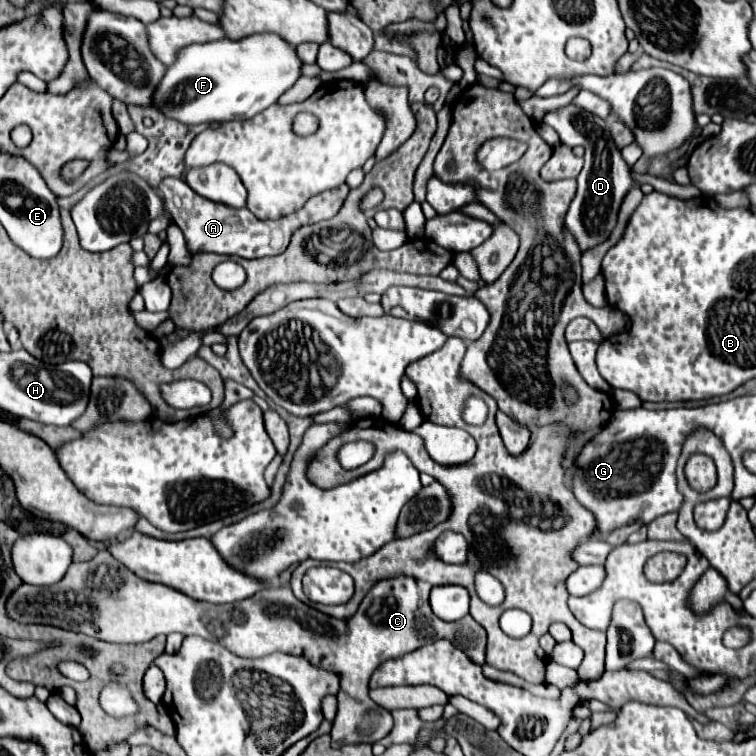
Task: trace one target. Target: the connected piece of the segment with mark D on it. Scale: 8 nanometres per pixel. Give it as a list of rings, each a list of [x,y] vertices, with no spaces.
[[[575,104],[551,110],[543,116],[543,124],[555,128],[561,142],[571,148],[571,144],[581,144],[585,148],[585,166],[581,174],[577,176],[577,196],[573,198],[569,212],[565,216],[565,226],[569,232],[577,238],[581,250],[587,250],[589,246],[601,244],[611,230],[617,224],[617,212],[619,206],[631,186],[637,186],[637,182],[629,174],[629,166],[625,164],[621,150],[615,146],[607,122],[587,110],[581,110]]]

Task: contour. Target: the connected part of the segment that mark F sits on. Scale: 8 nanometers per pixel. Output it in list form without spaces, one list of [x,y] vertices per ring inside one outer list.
[[[253,34],[243,40],[217,40],[205,44],[191,44],[183,52],[175,64],[171,64],[155,92],[155,108],[165,116],[175,118],[183,124],[201,124],[201,122],[225,122],[225,120],[247,120],[255,114],[263,112],[271,104],[279,100],[279,96],[289,90],[301,78],[303,62],[297,56],[295,46],[285,42],[277,34]]]

